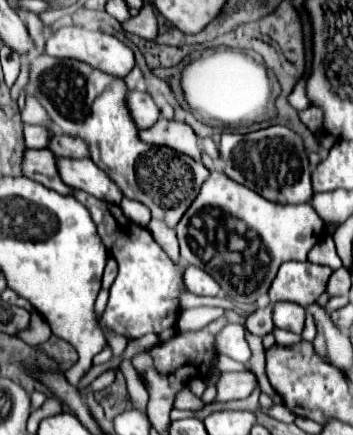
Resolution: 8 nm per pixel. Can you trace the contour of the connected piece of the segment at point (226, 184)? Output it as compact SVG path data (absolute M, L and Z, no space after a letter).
M212 172L206 178L206 182L200 188L200 194L176 226L182 260L208 272L216 282L220 282L226 296L244 304L254 304L258 302L258 298L266 296L280 264L290 260L306 260L310 248L320 240L322 232L324 220L316 214L316 210L310 204L270 202L254 190L248 190L246 186L230 180L222 172Z

